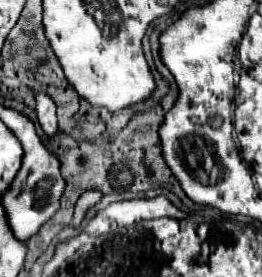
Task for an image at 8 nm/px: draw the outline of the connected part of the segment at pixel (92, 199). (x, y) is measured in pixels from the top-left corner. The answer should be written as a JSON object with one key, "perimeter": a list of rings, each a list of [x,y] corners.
{"perimeter":[[[86,192],[86,194],[78,200],[76,210],[74,210],[74,220],[72,220],[74,228],[80,228],[86,212],[88,212],[92,206],[96,206],[96,204],[100,202],[100,198],[102,198],[102,194],[98,194],[98,192]]]}

